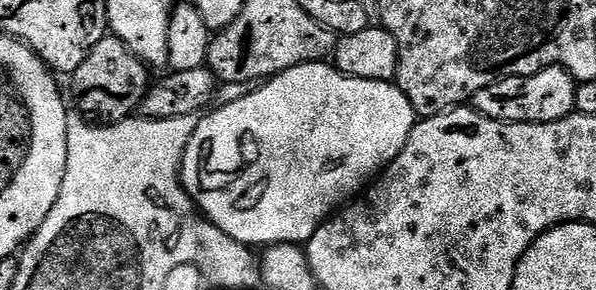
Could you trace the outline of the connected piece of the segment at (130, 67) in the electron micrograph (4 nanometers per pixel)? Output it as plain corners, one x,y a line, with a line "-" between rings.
104,36
85,56
85,64
70,75
71,90
75,93
74,109
88,122
114,124
132,117
142,107
149,89
149,67
127,47
120,38

